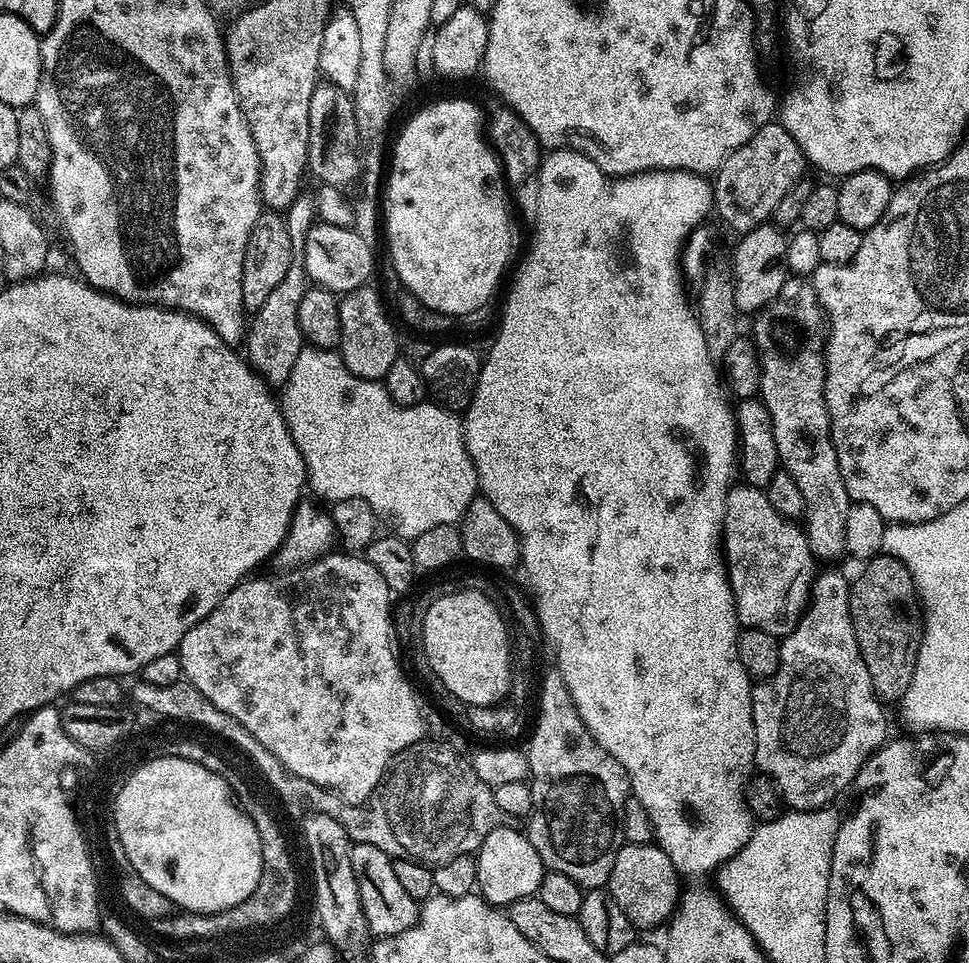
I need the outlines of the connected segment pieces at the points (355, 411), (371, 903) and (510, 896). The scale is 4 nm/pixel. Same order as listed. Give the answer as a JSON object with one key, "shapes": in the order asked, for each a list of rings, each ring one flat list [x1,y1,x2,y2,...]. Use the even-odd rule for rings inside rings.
{"shapes":[[[304,346,301,353,298,354,298,360,294,363,294,368,290,372,289,380,282,388,282,411,284,420,288,423,290,434,302,454,305,466,308,467,308,484,327,502,345,500,346,498,362,498,372,509,375,510,377,517,389,524,391,531,397,536,401,536,406,541,414,541,418,534,426,534,434,526,446,526,447,524,459,525,460,519,464,516,466,506,477,499,480,483,474,462,464,445,464,425,461,417,455,411,449,411,445,407,435,402,425,402,406,406,405,404,396,404,394,398,385,390,383,383,379,380,367,380,358,378,346,366,346,362,340,357,339,351,330,348,321,348,319,346]],[[353,844,350,850,350,862,354,866,362,910,366,914,369,933,376,938,402,934,402,930,410,930,420,916,420,904,410,898,410,894,406,894,406,889,398,883,392,861,392,857,378,850,378,846]],[[501,826,490,830,484,836,482,846,475,853,476,887,493,906,511,906,519,900,535,897,540,891,540,883,546,871,538,850,528,840,523,831]]]}

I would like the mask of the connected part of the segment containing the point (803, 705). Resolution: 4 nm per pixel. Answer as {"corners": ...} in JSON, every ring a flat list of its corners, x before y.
{"corners":[[824,572,812,581,810,603,805,607,800,621,787,636,780,640,780,665,778,670,769,680,759,681,752,690,752,717,754,718,754,734,756,735,756,762,755,767,769,780,776,783,780,791,780,799,789,809,797,812,810,812,813,808,823,808,833,803,832,799,839,794,843,788,848,788,860,775,862,767,879,748,883,748,889,739,888,720,884,717,885,705,876,695,870,670,866,670,866,662,862,662,862,654,858,646,858,638,854,634,852,615,850,614,850,587,849,577,844,577,840,572]]}

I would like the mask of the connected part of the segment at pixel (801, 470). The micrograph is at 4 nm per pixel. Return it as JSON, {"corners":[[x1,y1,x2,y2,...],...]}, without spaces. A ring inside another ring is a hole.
{"corners":[[790,278,778,290,778,294,759,312,755,313,750,339,760,356,759,399,770,410,770,422,774,434,774,446,778,446,778,458,783,471,794,478,798,490,802,490,804,514,802,527,808,536,813,557,820,560,836,560,845,555,846,514,854,503,846,490,842,470,838,466,838,454,832,445,832,427,828,421,828,407,824,401,824,342,826,317,811,283,804,278]]}

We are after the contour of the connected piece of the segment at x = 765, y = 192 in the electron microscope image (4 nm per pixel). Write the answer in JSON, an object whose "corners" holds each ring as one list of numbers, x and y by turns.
{"corners":[[779,122,764,124,714,173,712,198,715,215,720,215,736,234,754,230,773,215,786,192,805,175,806,161,798,142]]}

